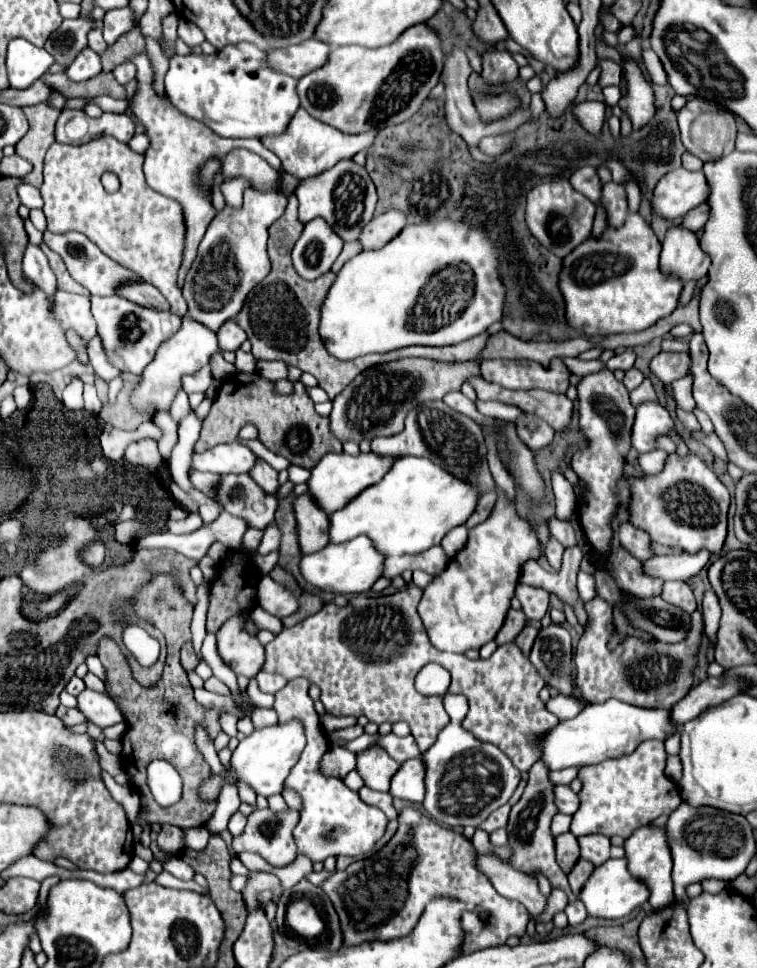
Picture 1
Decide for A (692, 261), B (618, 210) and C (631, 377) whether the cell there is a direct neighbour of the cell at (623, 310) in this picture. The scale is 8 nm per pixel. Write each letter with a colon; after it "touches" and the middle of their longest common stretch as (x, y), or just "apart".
A: touches (662, 271)
B: touches (621, 224)
C: apart

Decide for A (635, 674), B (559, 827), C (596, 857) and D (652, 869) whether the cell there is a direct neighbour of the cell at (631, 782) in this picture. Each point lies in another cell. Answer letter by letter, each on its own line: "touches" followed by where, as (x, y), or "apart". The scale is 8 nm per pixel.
A: apart
B: touches (570, 822)
C: touches (594, 833)
D: touches (636, 829)

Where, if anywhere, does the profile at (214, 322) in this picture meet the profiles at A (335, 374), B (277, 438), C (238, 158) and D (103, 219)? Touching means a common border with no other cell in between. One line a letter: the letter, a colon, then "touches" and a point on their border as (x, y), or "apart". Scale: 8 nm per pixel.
A: touches (268, 258)
B: apart
C: touches (267, 192)
D: touches (185, 300)

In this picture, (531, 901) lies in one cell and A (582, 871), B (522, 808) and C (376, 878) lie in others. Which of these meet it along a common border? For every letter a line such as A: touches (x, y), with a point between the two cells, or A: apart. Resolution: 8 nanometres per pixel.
A: apart
B: touches (520, 871)
C: touches (495, 888)

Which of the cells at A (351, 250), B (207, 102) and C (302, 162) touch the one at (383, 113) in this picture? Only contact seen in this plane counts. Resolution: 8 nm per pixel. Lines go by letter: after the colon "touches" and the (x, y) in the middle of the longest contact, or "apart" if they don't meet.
A: apart
B: touches (296, 93)
C: touches (333, 126)

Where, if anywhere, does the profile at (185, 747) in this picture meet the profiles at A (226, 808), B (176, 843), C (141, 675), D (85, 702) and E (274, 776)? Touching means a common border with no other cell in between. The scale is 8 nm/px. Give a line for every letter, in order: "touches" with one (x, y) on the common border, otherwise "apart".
A: touches (210, 815)
B: touches (172, 824)
C: touches (154, 685)
D: touches (115, 705)
E: touches (196, 792)

